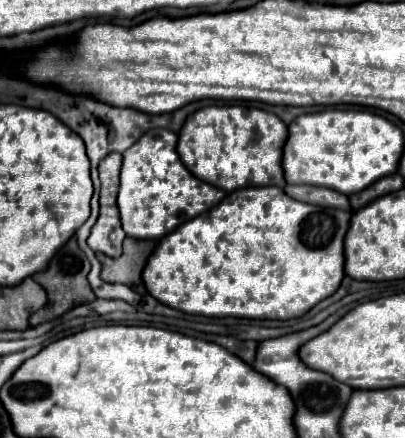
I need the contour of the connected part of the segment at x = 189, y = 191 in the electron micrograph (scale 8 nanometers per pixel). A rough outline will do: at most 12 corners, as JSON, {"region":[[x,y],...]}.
{"region":[[150,129],[128,151],[118,209],[132,239],[162,239],[226,191]]}

